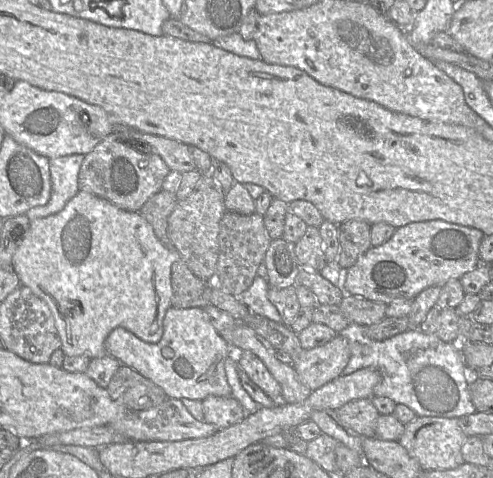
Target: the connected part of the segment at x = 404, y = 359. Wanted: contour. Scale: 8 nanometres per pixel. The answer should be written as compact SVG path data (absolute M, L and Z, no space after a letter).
M352 323L339 332L348 340L350 350L349 362L342 375L363 368L378 370L382 379L373 390L374 396L404 404L417 416L460 418L477 411L470 398L471 377L459 343L444 342L436 333L425 334L420 329L408 329L391 338L376 341L367 336L366 327Z

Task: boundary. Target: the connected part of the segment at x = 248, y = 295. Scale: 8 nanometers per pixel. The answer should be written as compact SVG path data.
M263 261L258 269L258 275L253 280L252 285L242 292L238 298L249 308L251 313L264 316L275 322L282 322L279 311L268 298L270 285L265 277L267 277L267 272Z

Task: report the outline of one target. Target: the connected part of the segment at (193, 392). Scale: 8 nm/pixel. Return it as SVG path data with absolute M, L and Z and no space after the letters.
M169 307L163 318L163 335L158 343L145 342L129 330L116 327L106 338L105 349L107 354L116 358L121 364L134 369L162 388L168 398L202 401L211 395L232 395L225 372L225 360L229 354L229 344L215 330L203 308Z

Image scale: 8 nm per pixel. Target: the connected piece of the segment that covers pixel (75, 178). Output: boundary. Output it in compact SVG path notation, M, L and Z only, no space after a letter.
M72 154L50 159L51 196L46 205L26 212L30 221L60 212L79 192L79 172L84 157L84 154Z

